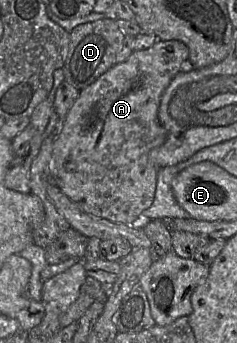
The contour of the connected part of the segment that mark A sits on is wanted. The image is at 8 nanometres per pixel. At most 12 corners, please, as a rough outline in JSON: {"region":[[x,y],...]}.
{"region":[[183,42],[133,51],[79,91],[49,176],[138,227]]}

